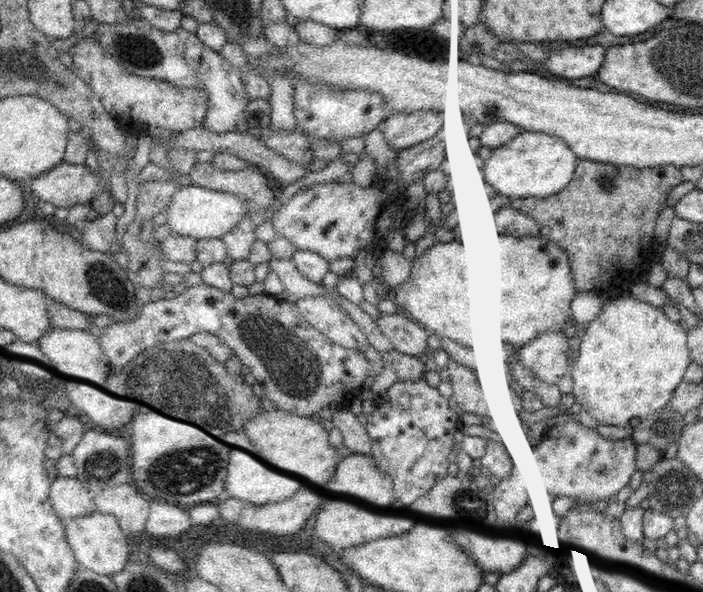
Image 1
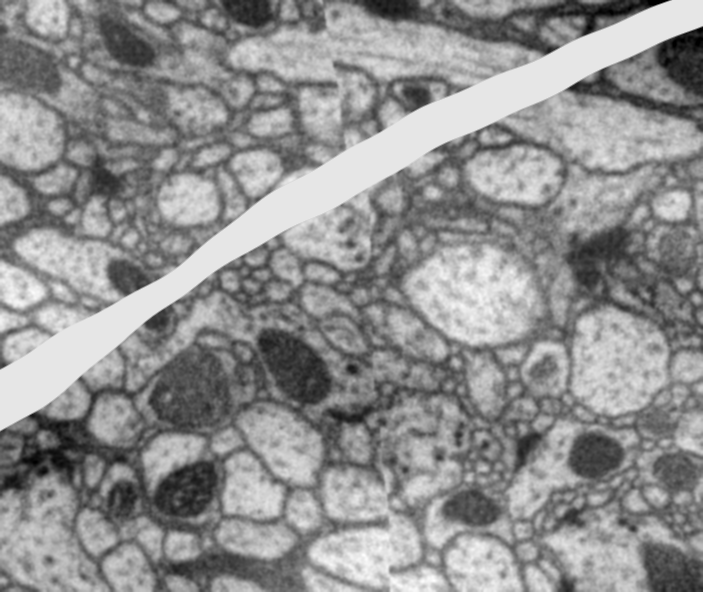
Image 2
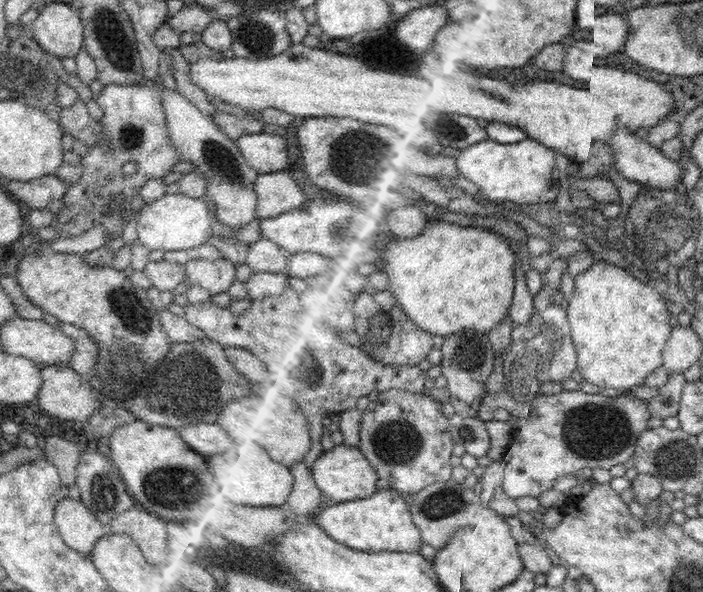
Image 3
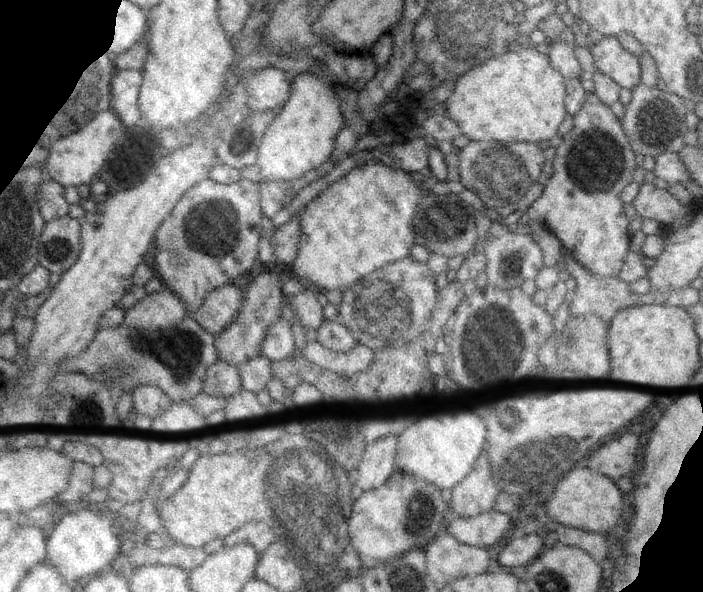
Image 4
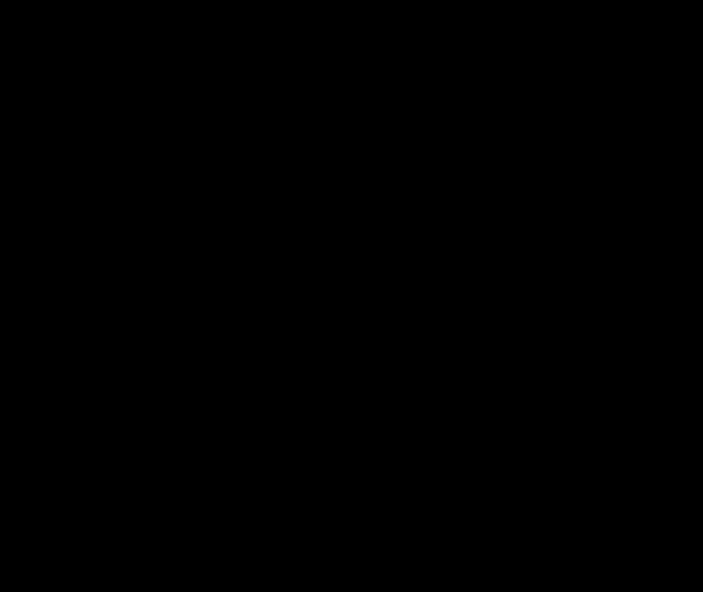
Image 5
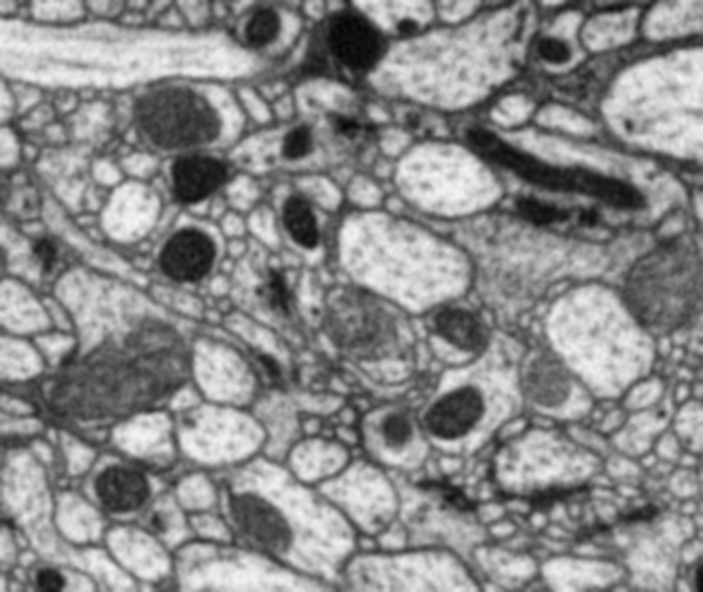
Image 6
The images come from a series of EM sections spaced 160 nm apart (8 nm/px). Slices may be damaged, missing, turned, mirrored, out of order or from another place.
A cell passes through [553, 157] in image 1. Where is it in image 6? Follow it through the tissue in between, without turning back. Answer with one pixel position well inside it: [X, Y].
[442, 180]

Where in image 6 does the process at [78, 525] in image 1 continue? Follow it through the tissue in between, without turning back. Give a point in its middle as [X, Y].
[140, 553]

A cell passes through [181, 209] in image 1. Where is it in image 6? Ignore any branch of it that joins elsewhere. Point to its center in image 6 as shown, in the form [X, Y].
[132, 212]

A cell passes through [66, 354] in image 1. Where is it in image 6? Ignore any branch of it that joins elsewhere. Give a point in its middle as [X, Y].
[11, 302]

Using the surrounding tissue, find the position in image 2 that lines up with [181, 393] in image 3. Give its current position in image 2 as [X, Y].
[194, 394]

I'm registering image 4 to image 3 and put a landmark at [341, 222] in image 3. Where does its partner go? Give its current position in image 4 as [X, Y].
[262, 279]

